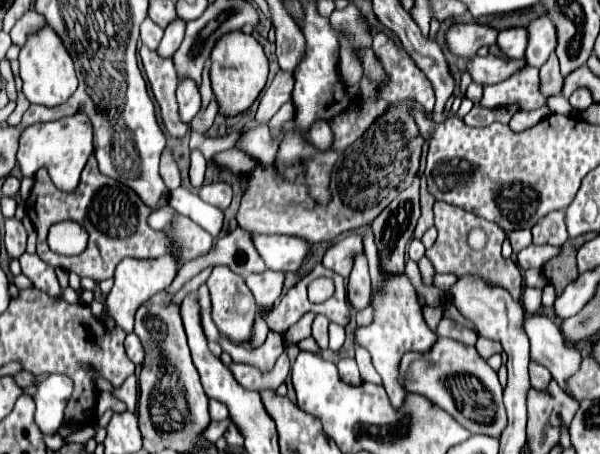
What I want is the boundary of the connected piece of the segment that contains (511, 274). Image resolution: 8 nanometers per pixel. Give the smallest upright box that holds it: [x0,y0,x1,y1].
[426,202,522,302]

